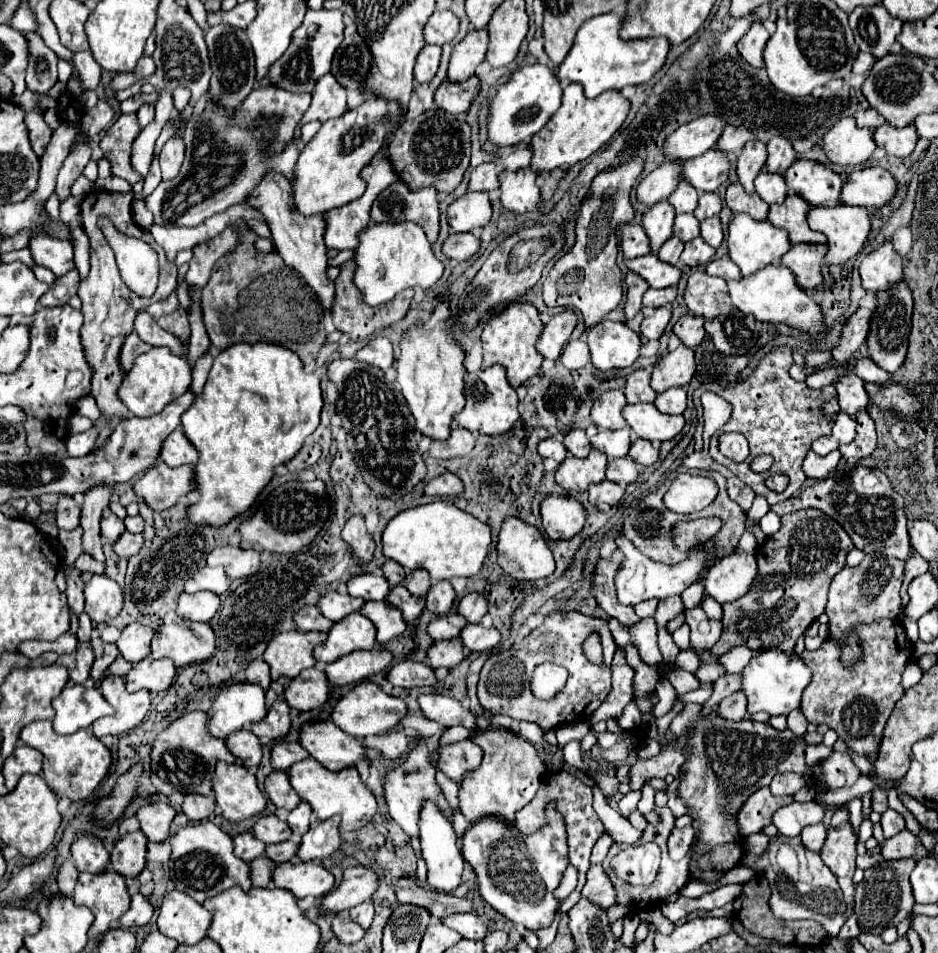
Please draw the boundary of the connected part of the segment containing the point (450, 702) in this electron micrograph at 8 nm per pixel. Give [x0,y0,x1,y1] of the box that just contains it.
[419,693,477,731]

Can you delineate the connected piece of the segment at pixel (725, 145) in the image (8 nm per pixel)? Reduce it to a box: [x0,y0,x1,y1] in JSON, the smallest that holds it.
[717,125,757,161]

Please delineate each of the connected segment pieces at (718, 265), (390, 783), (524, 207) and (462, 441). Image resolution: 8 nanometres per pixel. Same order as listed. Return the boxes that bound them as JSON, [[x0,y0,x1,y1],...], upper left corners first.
[[705,257,743,281],[385,735,455,839],[501,169,541,213],[429,427,475,459]]

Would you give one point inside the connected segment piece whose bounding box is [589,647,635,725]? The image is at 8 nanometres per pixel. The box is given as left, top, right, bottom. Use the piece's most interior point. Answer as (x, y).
(622, 693)

